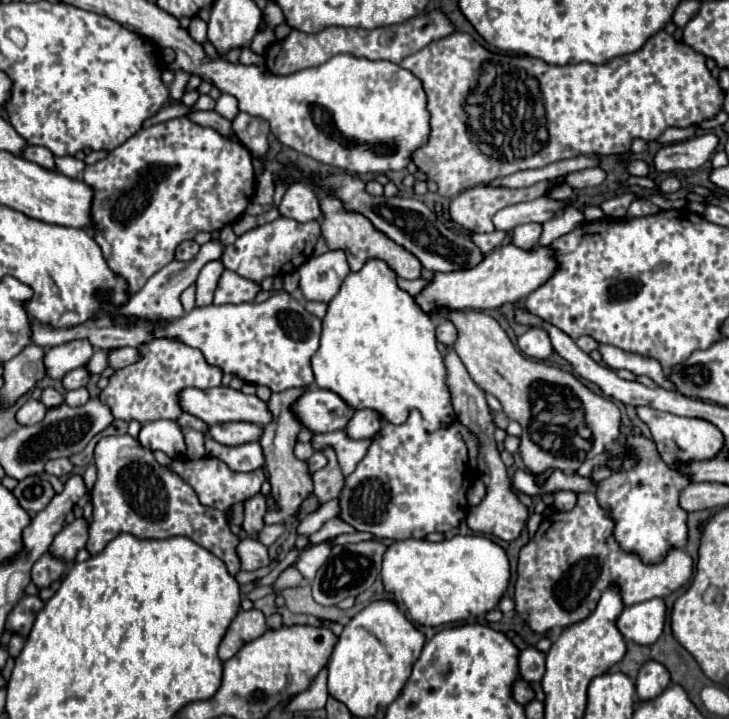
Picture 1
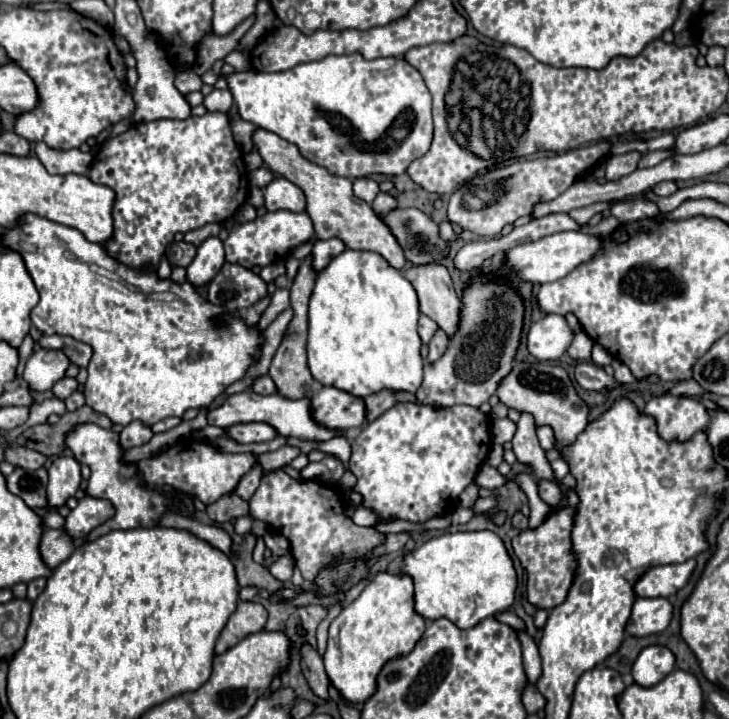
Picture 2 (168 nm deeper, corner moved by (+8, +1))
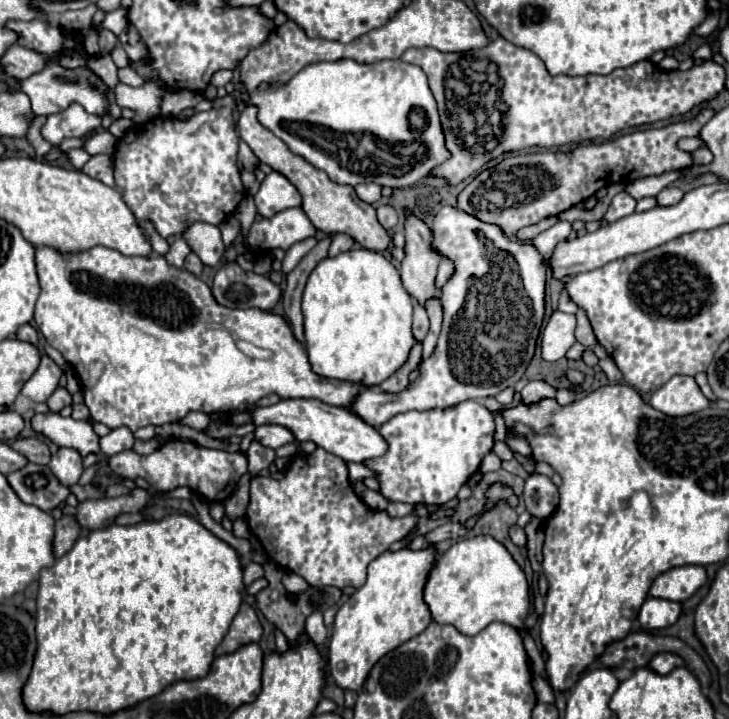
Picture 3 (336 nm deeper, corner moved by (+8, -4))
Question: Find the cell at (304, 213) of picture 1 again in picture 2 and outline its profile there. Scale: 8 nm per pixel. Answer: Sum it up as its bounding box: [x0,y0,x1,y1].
[265,177,305,213]

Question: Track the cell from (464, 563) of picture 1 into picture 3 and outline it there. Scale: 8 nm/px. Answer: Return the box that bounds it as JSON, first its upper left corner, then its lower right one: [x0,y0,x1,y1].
[425,536,529,636]

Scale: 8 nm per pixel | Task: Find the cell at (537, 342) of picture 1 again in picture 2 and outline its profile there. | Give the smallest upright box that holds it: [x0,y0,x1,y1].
[527,315,573,361]

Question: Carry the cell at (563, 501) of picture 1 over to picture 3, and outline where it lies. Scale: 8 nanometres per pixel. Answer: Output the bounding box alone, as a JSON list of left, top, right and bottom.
[523,474,559,520]

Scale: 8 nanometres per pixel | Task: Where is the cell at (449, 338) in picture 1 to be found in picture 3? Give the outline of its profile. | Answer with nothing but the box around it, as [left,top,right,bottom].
[413,302,429,342]

